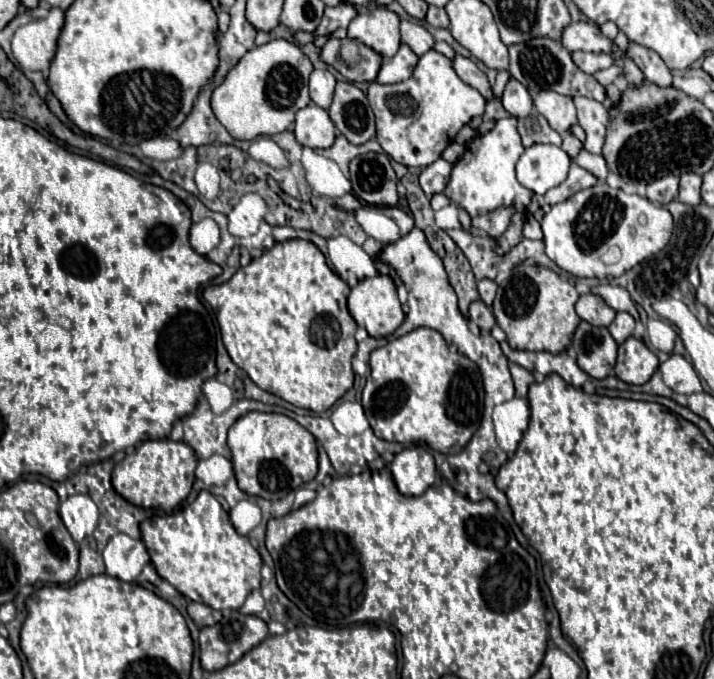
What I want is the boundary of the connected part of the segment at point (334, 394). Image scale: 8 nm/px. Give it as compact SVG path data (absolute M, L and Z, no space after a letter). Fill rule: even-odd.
M290 240L276 244L260 258L254 258L226 284L206 288L202 296L216 312L222 342L232 362L242 368L258 388L272 392L298 408L324 412L332 408L354 383L351 360L356 352L356 322L346 306L348 292L348 284L330 270L324 254L312 242ZM336 363L341 366L340 374L334 373Z

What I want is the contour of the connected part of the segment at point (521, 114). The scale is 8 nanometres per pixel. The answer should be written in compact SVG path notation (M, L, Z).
M510 80L506 84L506 90L502 94L502 104L516 118L526 118L534 110L534 100L530 92L522 84L518 84L518 80Z

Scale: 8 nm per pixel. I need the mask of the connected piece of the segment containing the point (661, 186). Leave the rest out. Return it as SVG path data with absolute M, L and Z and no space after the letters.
M664 176L660 180L654 180L652 184L648 184L648 194L646 198L654 204L668 204L670 200L674 200L678 196L678 186L680 186L680 178L678 176Z

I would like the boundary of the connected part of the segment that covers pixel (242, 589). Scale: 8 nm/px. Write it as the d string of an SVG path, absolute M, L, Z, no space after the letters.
M202 490L192 504L184 504L182 508L170 514L152 516L144 520L140 524L140 532L142 532L142 542L150 554L150 560L158 576L168 580L178 592L182 592L186 598L194 602L202 602L214 610L226 610L226 608L238 610L244 604L246 596L252 590L260 588L260 580L262 580L260 554L256 552L256 548L250 544L246 536L234 530L234 526L230 524L228 512L222 508L222 504L218 506L218 500L208 490Z

